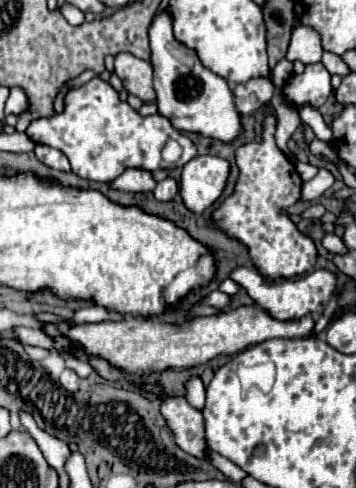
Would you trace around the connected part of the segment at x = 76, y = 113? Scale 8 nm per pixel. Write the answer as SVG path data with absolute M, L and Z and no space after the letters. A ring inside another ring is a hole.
M95 76L79 88L69 88L65 94L63 112L31 122L25 134L33 142L61 150L69 158L75 174L97 182L113 182L123 172L123 168L129 166L151 172L157 168L177 168L187 164L197 154L195 144L179 130L175 130L167 118L161 114L141 116L127 102L119 100L117 90L101 76ZM167 140L177 140L183 148L181 158L171 166L167 166L161 158L161 150Z

